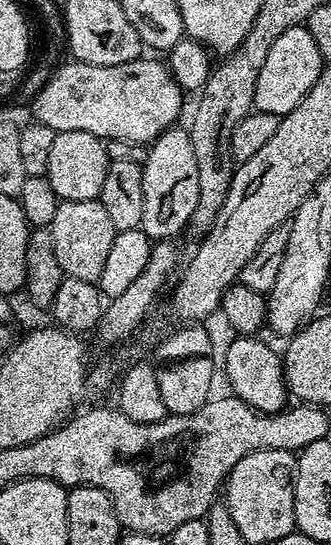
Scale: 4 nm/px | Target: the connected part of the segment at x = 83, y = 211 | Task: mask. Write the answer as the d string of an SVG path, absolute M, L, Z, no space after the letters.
M101 199L61 201L56 210L56 218L52 218L48 227L63 273L89 284L97 284L100 273L104 271L104 261L108 258L108 249L112 246L116 231Z

